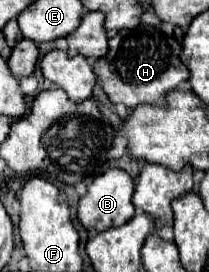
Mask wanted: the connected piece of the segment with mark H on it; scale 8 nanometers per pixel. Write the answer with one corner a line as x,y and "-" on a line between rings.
140,25
134,31
118,31
110,39
108,55
94,63
94,71
112,103
124,103
130,109
142,103
164,107
166,93
190,79
190,71
180,61
180,53
182,45
172,35
172,29

